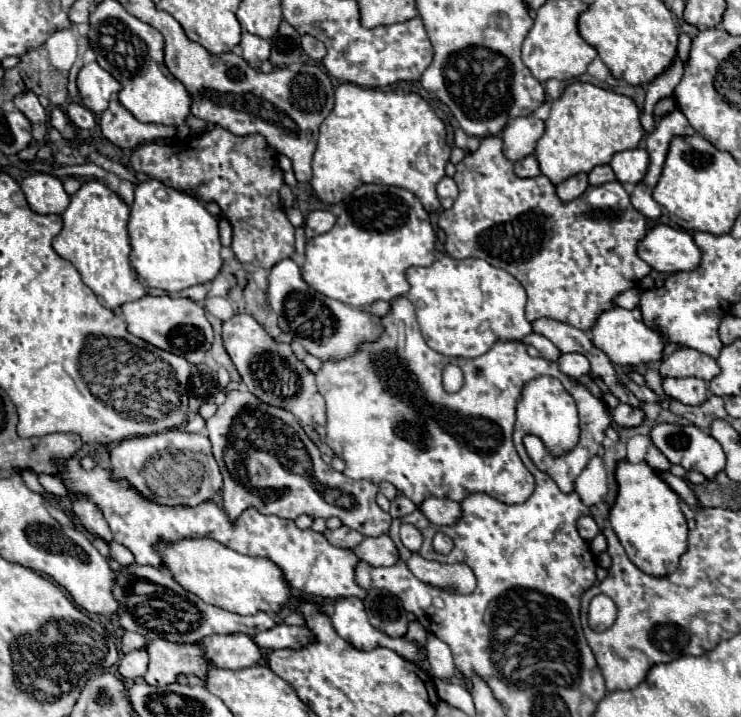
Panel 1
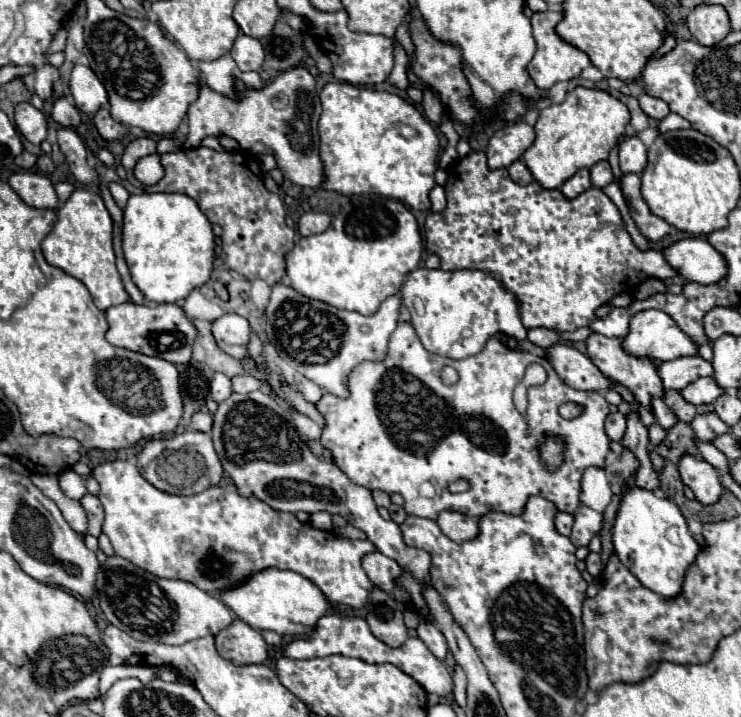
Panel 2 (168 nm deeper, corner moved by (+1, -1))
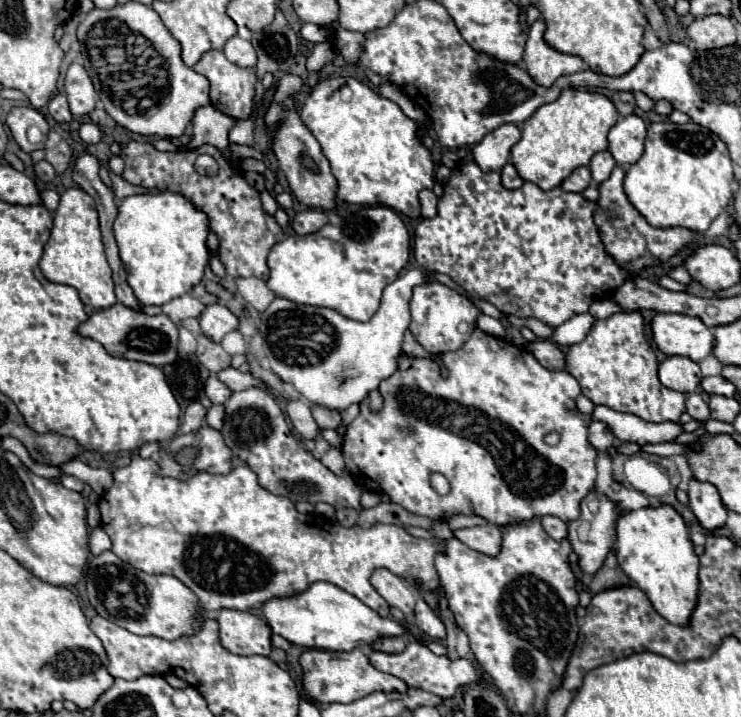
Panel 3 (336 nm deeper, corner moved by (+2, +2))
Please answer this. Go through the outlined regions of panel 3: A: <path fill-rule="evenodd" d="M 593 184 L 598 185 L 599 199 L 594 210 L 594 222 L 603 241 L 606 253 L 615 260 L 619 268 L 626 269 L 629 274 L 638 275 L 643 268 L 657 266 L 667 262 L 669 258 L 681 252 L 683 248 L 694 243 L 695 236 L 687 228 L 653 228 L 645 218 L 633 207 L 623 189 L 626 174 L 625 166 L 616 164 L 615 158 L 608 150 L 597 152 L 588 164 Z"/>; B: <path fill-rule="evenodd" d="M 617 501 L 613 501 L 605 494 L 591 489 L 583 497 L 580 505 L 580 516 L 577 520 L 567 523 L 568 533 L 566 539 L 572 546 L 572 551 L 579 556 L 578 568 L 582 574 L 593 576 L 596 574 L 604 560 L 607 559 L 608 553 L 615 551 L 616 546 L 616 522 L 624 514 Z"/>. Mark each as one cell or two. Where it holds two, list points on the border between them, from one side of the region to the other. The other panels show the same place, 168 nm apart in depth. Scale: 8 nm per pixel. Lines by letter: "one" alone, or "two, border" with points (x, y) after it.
A: two, border (618, 165), (601, 183), (597, 184)
B: one

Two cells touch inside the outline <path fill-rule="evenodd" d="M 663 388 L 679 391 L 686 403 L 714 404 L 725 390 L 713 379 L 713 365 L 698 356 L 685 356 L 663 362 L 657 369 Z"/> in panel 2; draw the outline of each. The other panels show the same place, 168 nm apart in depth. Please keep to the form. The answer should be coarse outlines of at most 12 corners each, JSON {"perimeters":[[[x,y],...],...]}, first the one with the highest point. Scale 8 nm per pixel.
{"perimeters":[[[698,356],[663,362],[657,369],[663,388],[680,391],[713,365]],[[713,376],[700,377],[681,389],[686,403],[714,404],[725,390]]]}

